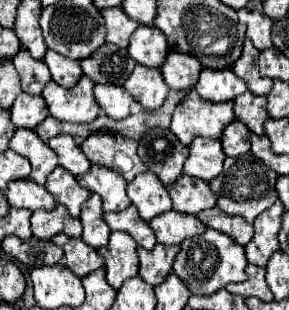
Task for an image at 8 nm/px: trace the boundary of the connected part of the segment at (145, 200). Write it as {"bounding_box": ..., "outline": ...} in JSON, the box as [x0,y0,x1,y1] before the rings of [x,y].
{"bounding_box":[128,172,172,222],"outline":[[[144,172],[128,184],[128,198],[138,208],[138,214],[144,222],[150,222],[152,218],[172,210],[168,190],[160,184],[160,180],[156,180],[156,176],[152,176],[152,172]]]}

